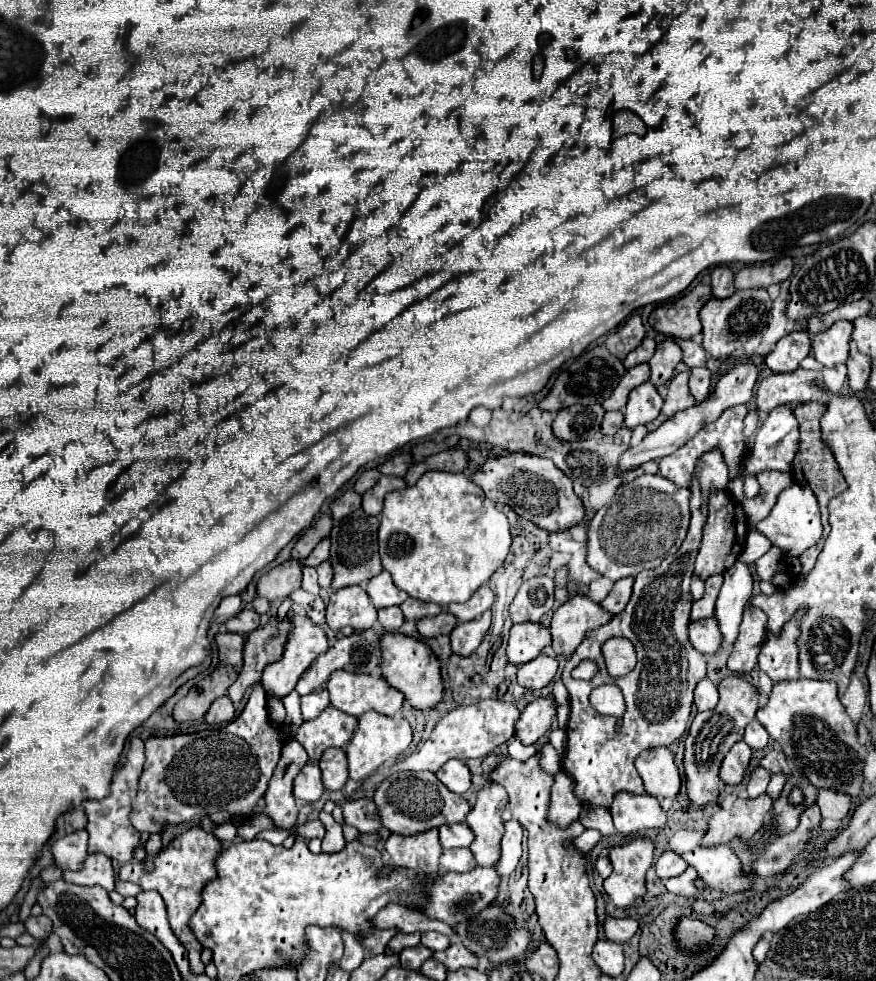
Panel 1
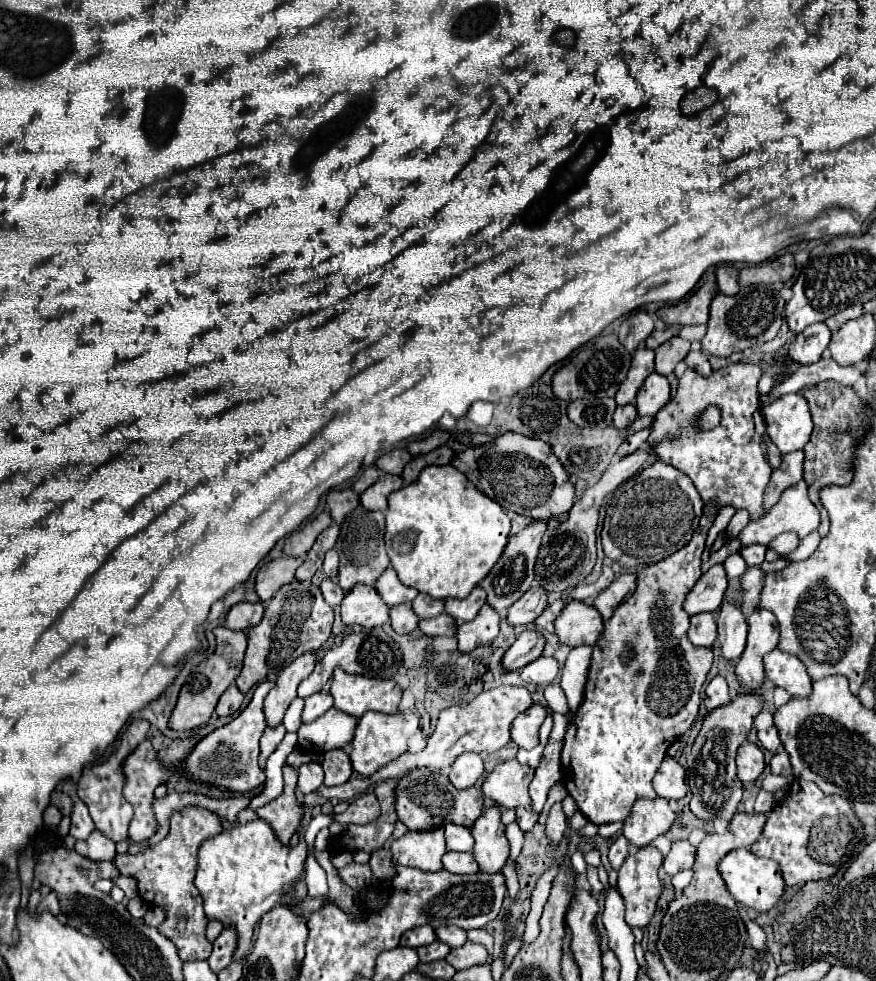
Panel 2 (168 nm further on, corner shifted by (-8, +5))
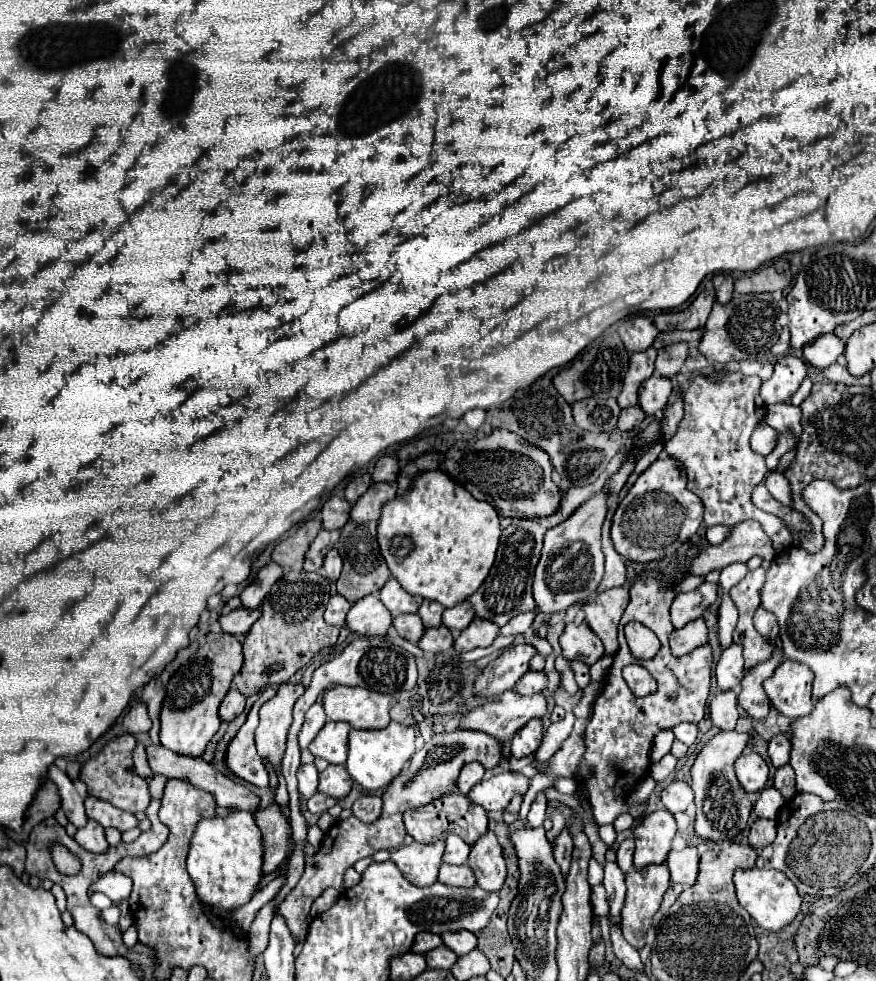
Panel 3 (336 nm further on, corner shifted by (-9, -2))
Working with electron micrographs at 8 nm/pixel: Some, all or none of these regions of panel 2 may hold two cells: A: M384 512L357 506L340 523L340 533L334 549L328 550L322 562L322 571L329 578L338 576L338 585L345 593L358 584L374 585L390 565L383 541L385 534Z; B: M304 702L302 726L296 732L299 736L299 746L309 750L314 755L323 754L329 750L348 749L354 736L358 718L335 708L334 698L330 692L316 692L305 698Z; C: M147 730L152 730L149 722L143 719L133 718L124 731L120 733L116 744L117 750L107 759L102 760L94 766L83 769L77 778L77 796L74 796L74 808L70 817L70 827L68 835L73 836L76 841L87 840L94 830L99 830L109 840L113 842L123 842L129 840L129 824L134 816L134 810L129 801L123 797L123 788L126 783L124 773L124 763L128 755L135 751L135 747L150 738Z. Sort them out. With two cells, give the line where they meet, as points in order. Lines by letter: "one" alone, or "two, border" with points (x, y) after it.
A: two, border (334, 548), (339, 558), (337, 566), (338, 575)
B: two, border (333, 707), (312, 720), (302, 723)
C: two, border (77, 795), (86, 806), (96, 829)

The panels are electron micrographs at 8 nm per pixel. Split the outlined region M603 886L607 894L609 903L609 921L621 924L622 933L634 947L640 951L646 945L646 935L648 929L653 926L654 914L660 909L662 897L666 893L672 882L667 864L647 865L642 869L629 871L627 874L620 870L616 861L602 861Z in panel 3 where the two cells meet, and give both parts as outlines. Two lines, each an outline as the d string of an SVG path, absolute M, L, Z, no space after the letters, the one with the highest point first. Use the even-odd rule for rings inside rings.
M604 859L601 865L603 870L603 886L605 887L609 903L609 921L619 924L627 890L625 873L620 870L620 866L616 861L606 861Z
M667 864L661 865L647 865L642 869L635 869L625 874L625 885L627 887L624 906L621 909L621 928L622 933L634 947L634 949L640 951L646 945L646 935L648 929L653 926L654 914L660 909L662 903L662 897L666 893L672 882L670 878L670 872Z

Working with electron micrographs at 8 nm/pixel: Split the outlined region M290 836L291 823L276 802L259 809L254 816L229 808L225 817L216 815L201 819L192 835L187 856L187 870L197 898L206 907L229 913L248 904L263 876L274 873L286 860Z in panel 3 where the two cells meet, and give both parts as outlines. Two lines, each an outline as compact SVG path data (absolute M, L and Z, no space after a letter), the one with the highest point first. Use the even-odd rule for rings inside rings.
M274 802L271 806L259 809L254 816L256 825L260 828L261 838L263 840L264 856L263 856L263 876L274 873L282 862L286 860L289 851L288 840L291 836L291 823L284 817L280 806Z
M229 808L225 817L201 819L190 841L187 870L206 907L232 913L248 904L263 879L263 840L251 813Z

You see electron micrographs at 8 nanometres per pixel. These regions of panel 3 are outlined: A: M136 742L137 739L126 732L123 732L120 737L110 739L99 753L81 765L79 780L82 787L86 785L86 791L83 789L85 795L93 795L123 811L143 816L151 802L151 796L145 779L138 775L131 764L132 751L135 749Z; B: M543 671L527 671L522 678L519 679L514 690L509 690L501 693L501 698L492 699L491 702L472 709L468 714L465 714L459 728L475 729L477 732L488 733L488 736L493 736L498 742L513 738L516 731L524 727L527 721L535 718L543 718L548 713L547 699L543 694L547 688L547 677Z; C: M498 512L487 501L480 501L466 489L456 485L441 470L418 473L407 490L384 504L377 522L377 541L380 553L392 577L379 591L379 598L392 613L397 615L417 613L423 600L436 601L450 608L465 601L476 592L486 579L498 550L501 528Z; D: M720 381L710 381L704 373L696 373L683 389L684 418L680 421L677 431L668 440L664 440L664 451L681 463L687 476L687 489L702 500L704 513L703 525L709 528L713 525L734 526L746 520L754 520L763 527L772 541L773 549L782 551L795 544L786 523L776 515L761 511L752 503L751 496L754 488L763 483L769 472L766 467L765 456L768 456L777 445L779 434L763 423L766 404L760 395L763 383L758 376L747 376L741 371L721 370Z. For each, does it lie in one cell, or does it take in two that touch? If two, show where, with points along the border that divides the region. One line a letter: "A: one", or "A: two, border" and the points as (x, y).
A: one
B: two, border (514, 689), (521, 695), (533, 694), (535, 692), (542, 693)
C: two, border (392, 577), (407, 592), (418, 594), (423, 599)
D: two, border (762, 422), (753, 429), (748, 442), (754, 451), (764, 456)

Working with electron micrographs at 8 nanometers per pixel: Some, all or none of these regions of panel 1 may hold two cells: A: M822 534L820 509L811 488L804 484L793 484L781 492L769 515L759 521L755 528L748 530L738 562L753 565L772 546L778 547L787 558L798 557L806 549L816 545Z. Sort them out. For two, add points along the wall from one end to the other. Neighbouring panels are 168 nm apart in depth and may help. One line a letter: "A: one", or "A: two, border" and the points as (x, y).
A: two, border (753, 528), (762, 534), (772, 545)

